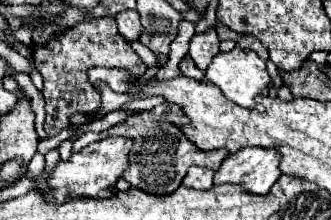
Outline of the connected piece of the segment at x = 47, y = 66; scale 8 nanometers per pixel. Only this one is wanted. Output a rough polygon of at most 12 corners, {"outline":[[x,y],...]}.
{"outline":[[112,17],[68,28],[32,53],[48,137],[76,113],[102,117],[92,67],[132,79],[146,65]]}

